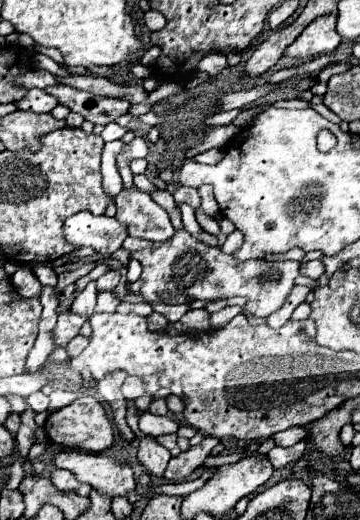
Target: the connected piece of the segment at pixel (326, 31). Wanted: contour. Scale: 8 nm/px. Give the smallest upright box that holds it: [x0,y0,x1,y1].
[284,16,340,58]

